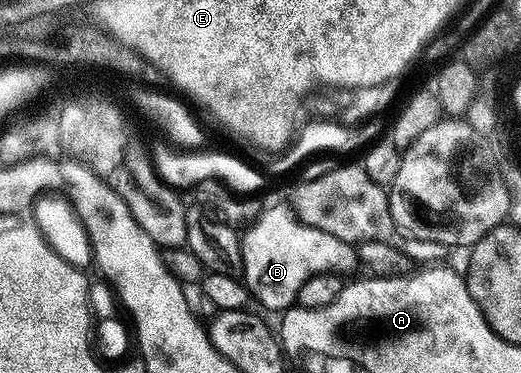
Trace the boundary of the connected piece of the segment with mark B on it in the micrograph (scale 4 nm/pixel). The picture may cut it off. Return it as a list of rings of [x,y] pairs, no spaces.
[[[287,205],[269,206],[245,227],[241,235],[242,243],[242,272],[244,283],[253,301],[258,301],[266,310],[278,310],[285,312],[298,301],[298,293],[304,284],[304,280],[311,278],[313,274],[336,274],[347,276],[354,269],[359,269],[358,251],[353,245],[328,232],[320,232],[320,228],[312,228],[299,222],[293,211]]]

